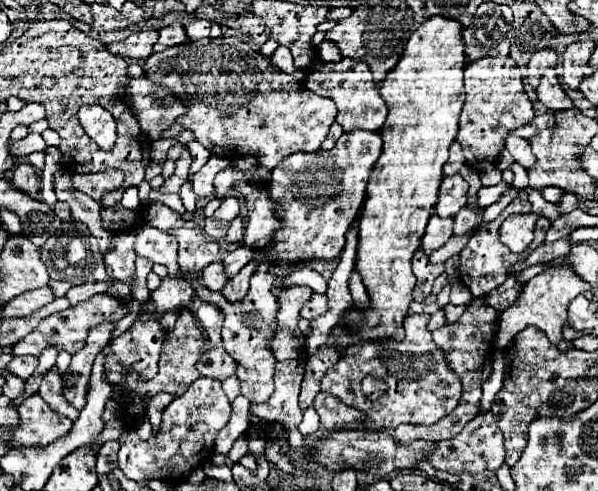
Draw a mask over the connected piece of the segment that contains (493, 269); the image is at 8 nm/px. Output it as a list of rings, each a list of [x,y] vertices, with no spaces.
[[[519,197],[515,198],[509,204],[509,207],[507,207],[493,223],[489,223],[489,225],[483,227],[483,229],[479,229],[479,231],[469,239],[469,243],[465,245],[465,249],[459,253],[461,263],[459,263],[457,275],[459,275],[459,279],[471,289],[473,297],[485,297],[489,291],[493,291],[495,287],[499,287],[499,285],[507,279],[507,269],[509,269],[513,263],[527,259],[527,255],[543,243],[545,233],[547,233],[547,229],[551,227],[551,221],[545,219],[545,217],[541,217],[541,219],[537,221],[537,227],[535,227],[535,239],[533,239],[533,243],[531,243],[523,253],[513,255],[513,253],[499,241],[499,227],[501,227],[501,221],[505,221],[505,219],[512,214],[526,214],[530,212],[531,204],[528,200],[522,200]]]

